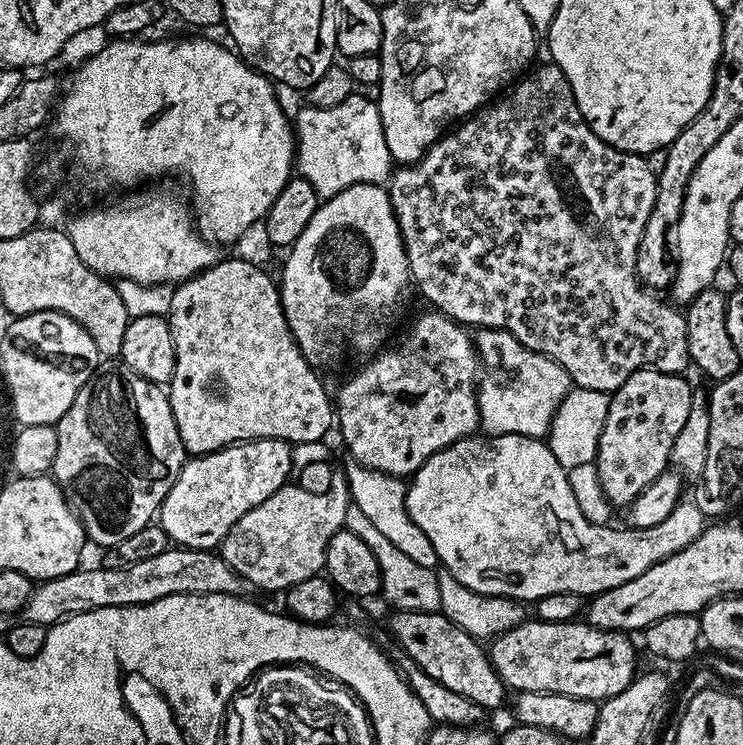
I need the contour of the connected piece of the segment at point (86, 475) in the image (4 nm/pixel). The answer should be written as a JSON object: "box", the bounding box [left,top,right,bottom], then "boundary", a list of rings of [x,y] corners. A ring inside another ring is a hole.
{"box":[50,362,186,550],"boundary":[[[122,362],[101,363],[98,370],[93,372],[91,378],[78,390],[74,402],[70,402],[70,410],[66,410],[66,414],[62,414],[62,418],[56,421],[54,427],[58,434],[58,454],[54,454],[50,475],[59,488],[64,491],[68,505],[76,513],[81,526],[84,527],[84,535],[91,543],[93,540],[94,543],[101,544],[101,549],[104,550],[113,548],[118,546],[118,542],[126,542],[126,538],[130,538],[130,534],[138,534],[138,530],[142,530],[157,519],[160,503],[164,501],[166,494],[170,494],[170,486],[174,486],[186,459],[184,443],[178,434],[178,426],[174,422],[172,403],[168,401],[167,391],[161,385],[151,384],[146,378],[134,374],[134,370],[130,370]]]}

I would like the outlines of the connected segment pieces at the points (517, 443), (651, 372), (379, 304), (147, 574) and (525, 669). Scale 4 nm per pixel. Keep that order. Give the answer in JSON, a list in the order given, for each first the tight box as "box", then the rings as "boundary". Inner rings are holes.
[{"box":[406,434,706,602],"boundary":[[[473,434],[456,440],[426,458],[406,487],[406,510],[414,526],[430,538],[437,561],[444,563],[443,571],[480,595],[508,597],[517,602],[537,602],[546,595],[563,592],[591,598],[598,592],[617,588],[690,546],[706,527],[705,514],[692,498],[681,499],[657,525],[612,528],[608,524],[592,524],[578,510],[574,490],[570,490],[568,469],[554,458],[543,439],[522,434]]]},{"box":[594,368,693,509],"boundary":[[[643,368],[630,374],[618,391],[611,393],[610,410],[606,410],[606,426],[602,426],[602,438],[598,442],[594,463],[598,482],[613,509],[627,509],[669,467],[670,446],[674,446],[674,438],[678,438],[678,433],[690,415],[693,385],[687,384],[684,379],[683,375],[675,376],[653,368]]]},{"box":[278,184,410,364],"boundary":[[[355,184],[323,201],[285,256],[288,257],[284,260],[284,273],[278,276],[280,301],[292,337],[309,364],[328,364],[344,347],[367,354],[375,354],[385,347],[388,324],[384,315],[403,298],[408,284],[410,288],[408,251],[404,249],[387,187]]]},{"box":[18,546,245,626],"boundary":[[[170,546],[155,558],[134,562],[134,566],[121,568],[87,568],[81,566],[75,572],[46,580],[35,585],[32,597],[18,613],[21,621],[30,624],[51,626],[70,616],[86,614],[90,610],[103,608],[129,608],[139,604],[158,602],[167,596],[186,594],[205,596],[206,594],[226,594],[240,596],[245,591],[244,579],[230,570],[219,551],[207,548],[181,548]]]},{"box":[490,619,638,702],"boundary":[[[525,619],[523,623],[495,637],[490,644],[490,655],[494,670],[509,688],[521,692],[549,692],[566,694],[570,698],[582,698],[603,702],[621,694],[638,676],[636,670],[636,648],[622,632],[606,632],[587,622],[544,621]]]}]

